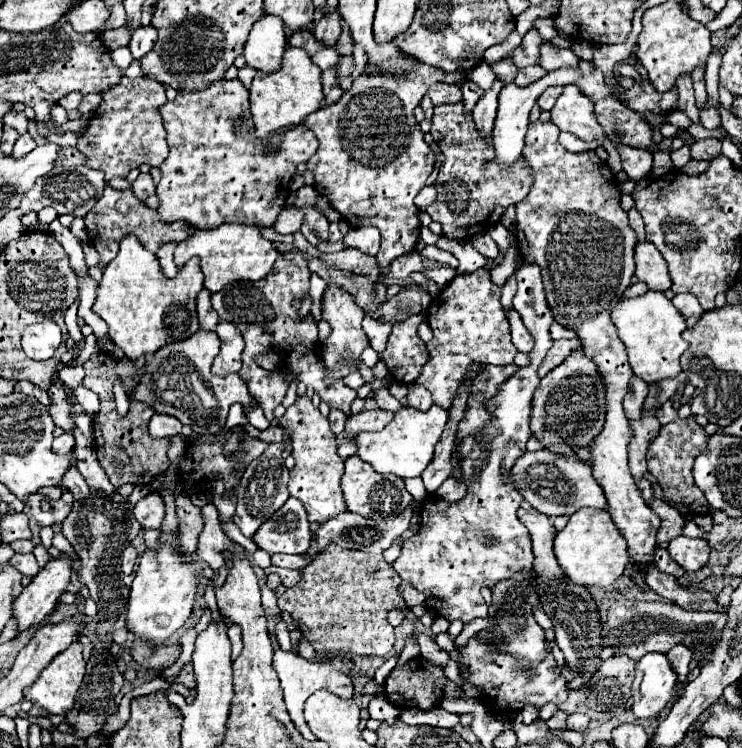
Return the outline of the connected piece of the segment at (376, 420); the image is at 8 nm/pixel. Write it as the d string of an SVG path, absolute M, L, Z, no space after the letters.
M381 409L361 411L357 415L351 415L345 421L345 431L343 433L351 441L355 435L359 435L363 431L379 431L379 429L383 429L391 419L393 419L393 413L389 413L389 411L381 411Z

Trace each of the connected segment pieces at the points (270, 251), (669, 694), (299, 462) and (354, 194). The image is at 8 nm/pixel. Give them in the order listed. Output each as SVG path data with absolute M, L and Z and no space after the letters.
M223 225L215 227L211 231L193 231L191 239L181 241L175 249L175 265L181 269L191 257L199 257L201 271L205 275L205 287L211 293L221 291L225 285L231 281L259 281L263 279L275 259L277 259L277 249L271 245L271 241L263 239L259 229L255 225Z
M647 653L637 661L633 681L631 711L637 719L651 719L663 713L671 703L677 689L677 675L667 655Z
M303 395L291 407L287 407L285 415L279 419L279 425L285 427L289 433L295 457L295 467L291 469L289 479L291 497L297 497L303 503L309 519L317 523L325 523L327 519L343 513L347 509L341 493L343 459L337 455L337 439L329 429L327 417L323 417L319 409L313 407L311 399Z
M419 63L409 75L399 77L359 75L333 107L321 107L305 119L305 127L319 139L317 153L307 161L307 169L315 175L315 189L329 199L331 207L351 227L373 225L381 231L383 241L375 255L381 269L375 281L379 301L385 301L387 295L383 281L391 261L417 247L421 223L413 199L425 187L435 163L435 153L425 143L413 109L433 83L455 83L459 79L463 79L461 73L445 73L425 63Z

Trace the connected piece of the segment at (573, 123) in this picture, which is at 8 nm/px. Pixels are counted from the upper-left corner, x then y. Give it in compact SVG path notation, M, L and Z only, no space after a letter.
M567 85L563 89L561 97L557 99L555 107L551 109L551 121L561 131L573 133L575 137L579 137L579 139L583 139L587 143L599 141L603 145L603 149L609 153L607 165L609 165L612 173L615 175L622 170L617 145L611 139L607 139L607 133L603 131L603 127L595 119L593 101L587 99L587 95L581 93L579 87Z

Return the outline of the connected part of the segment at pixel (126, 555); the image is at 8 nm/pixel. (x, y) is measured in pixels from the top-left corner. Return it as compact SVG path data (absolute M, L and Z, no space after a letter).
M129 545L125 551L123 551L123 573L125 575L131 575L133 573L133 567L137 563L137 549L133 545Z

